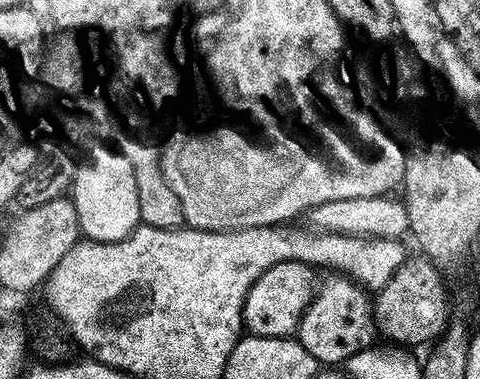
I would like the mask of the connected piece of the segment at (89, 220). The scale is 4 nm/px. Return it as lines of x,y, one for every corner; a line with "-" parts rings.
92,147
88,148
89,156
80,160
71,192
79,229
86,240
95,243
118,243
126,239
141,223
135,173
124,150

